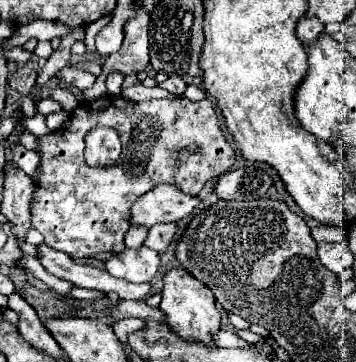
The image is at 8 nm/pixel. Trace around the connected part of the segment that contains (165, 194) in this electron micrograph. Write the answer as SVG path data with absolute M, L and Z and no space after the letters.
M160 184L132 204L130 224L150 228L160 222L180 222L198 204L200 204L198 196L184 196L178 188Z

